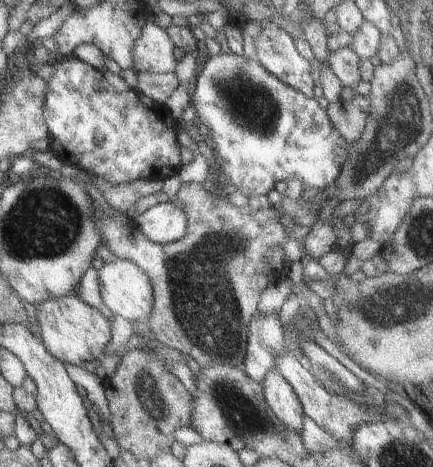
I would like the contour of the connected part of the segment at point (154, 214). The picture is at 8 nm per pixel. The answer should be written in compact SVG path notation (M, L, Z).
M171 201L154 204L131 221L151 242L167 244L179 240L186 231L185 213Z

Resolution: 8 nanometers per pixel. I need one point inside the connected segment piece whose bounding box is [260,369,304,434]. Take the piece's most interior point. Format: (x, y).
(279, 396)

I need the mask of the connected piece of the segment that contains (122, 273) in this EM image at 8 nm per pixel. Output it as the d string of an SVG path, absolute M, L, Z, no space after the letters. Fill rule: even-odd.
M117 257L112 262L105 261L96 269L101 297L101 309L109 311L115 317L130 322L147 320L152 309L152 286L147 275L131 261Z

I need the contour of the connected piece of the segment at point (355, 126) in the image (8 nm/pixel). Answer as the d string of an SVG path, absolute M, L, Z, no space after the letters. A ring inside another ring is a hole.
M358 94L350 100L339 99L326 107L332 127L348 143L358 139L364 129L369 111L369 99Z

